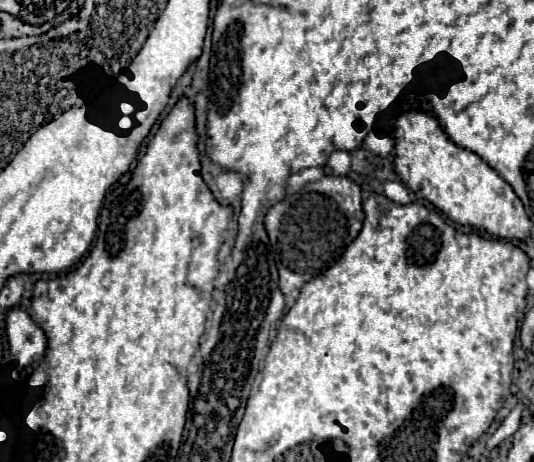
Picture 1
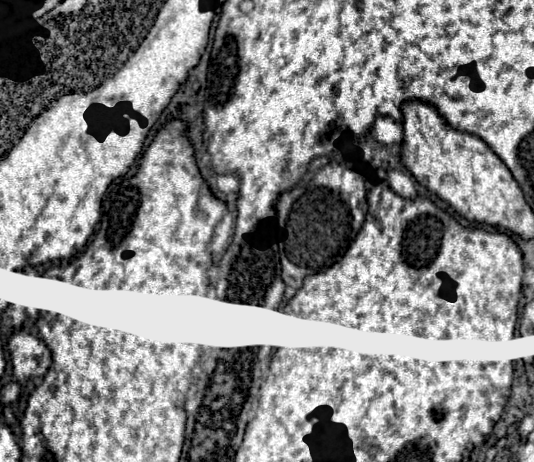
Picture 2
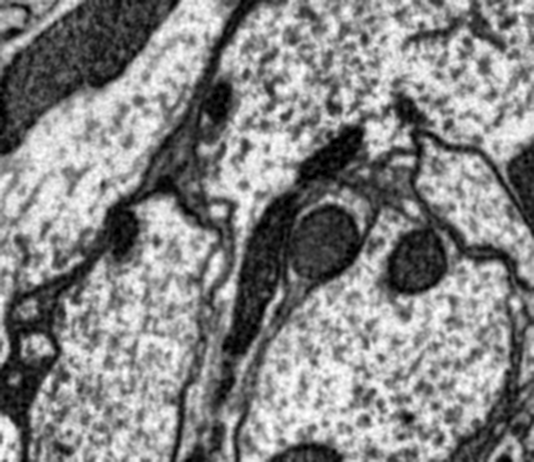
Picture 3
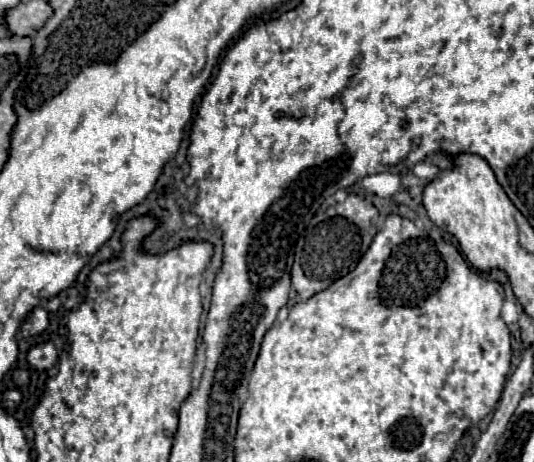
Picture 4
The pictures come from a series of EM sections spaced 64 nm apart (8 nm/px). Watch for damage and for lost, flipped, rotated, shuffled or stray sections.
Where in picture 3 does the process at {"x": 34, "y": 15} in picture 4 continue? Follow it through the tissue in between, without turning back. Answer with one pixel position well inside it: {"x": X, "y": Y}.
{"x": 0, "y": 23}

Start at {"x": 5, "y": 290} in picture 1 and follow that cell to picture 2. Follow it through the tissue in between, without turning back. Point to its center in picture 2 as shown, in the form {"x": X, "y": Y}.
{"x": 12, "y": 318}

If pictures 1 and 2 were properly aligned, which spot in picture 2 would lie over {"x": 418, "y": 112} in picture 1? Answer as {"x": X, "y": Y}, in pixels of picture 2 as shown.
{"x": 419, "y": 92}

